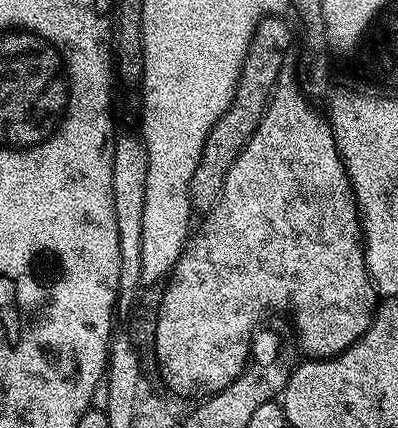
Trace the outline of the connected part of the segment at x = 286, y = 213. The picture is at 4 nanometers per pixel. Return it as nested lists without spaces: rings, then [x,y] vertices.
[[[283,67],[278,76],[277,88],[275,88],[269,105],[266,106],[266,113],[260,119],[260,127],[256,127],[256,131],[252,135],[252,139],[244,147],[244,151],[240,151],[240,155],[236,159],[236,163],[232,163],[232,167],[228,171],[230,175],[230,182],[228,183],[228,191],[226,191],[222,197],[222,205],[216,205],[212,214],[214,218],[208,221],[206,218],[202,217],[201,221],[205,223],[206,230],[204,230],[204,236],[198,237],[198,242],[190,245],[187,254],[182,257],[182,265],[179,268],[176,276],[174,278],[174,286],[172,287],[171,293],[166,296],[166,310],[164,311],[164,327],[161,333],[161,343],[160,343],[160,364],[164,366],[164,371],[166,373],[166,380],[171,380],[175,384],[175,389],[180,391],[209,391],[210,389],[218,389],[219,391],[224,391],[224,387],[228,387],[228,383],[232,383],[230,376],[234,373],[238,373],[238,364],[242,361],[250,361],[250,350],[246,347],[246,336],[248,336],[249,325],[254,325],[254,320],[262,314],[262,309],[272,309],[276,315],[286,315],[294,313],[292,315],[293,328],[296,330],[297,340],[300,342],[302,340],[302,349],[306,352],[305,356],[310,359],[329,359],[332,357],[337,357],[338,354],[342,353],[348,347],[352,347],[362,336],[368,331],[368,327],[374,322],[374,314],[376,312],[376,290],[374,288],[374,283],[370,279],[370,273],[366,270],[366,246],[362,239],[362,223],[358,215],[358,201],[354,197],[354,189],[350,186],[350,176],[346,174],[346,170],[342,167],[342,156],[338,153],[338,148],[334,142],[334,133],[330,129],[330,122],[325,116],[322,117],[309,105],[311,102],[308,100],[307,94],[303,92],[301,88],[297,85],[290,85],[294,81],[294,73],[290,70],[290,67]]]

